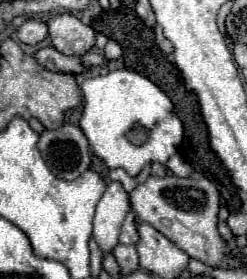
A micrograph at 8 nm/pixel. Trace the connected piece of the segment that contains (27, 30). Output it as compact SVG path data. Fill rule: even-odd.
M36 19L24 21L24 23L20 25L20 29L18 29L18 39L20 39L22 43L28 43L28 45L36 45L36 43L40 43L40 41L46 39L46 37L48 37L46 25L44 25L42 21L36 21Z

